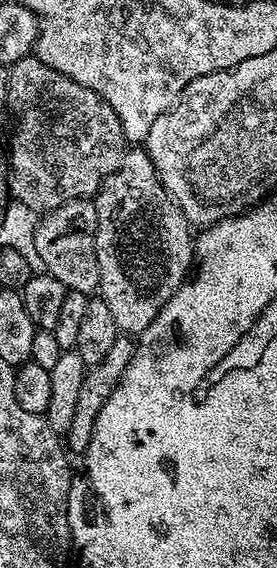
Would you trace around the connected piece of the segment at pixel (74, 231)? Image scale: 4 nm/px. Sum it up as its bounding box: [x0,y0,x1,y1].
[35,197,101,295]

